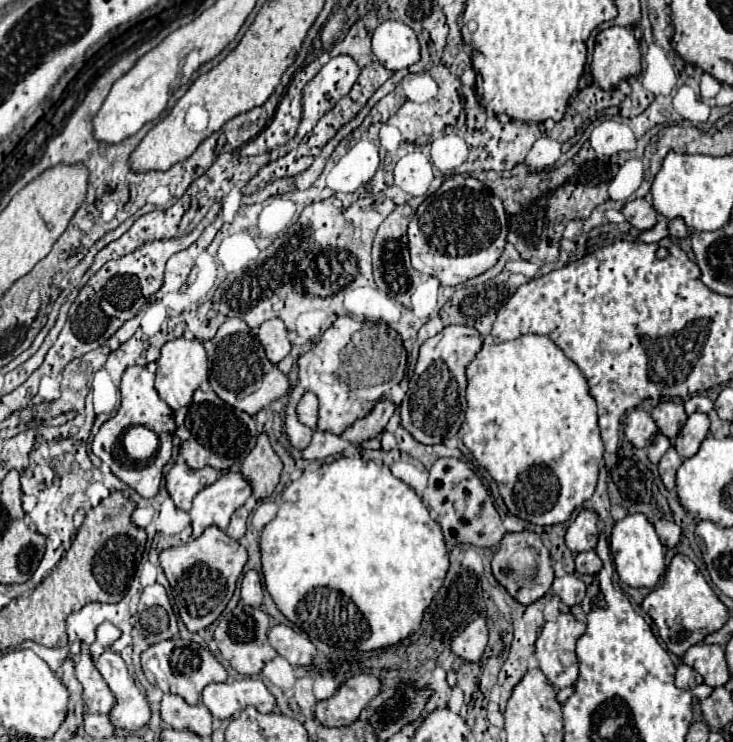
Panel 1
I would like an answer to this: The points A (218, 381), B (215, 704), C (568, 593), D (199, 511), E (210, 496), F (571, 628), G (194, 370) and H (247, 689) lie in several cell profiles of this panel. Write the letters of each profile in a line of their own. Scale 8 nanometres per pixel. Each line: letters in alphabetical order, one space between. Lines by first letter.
A
B H
C
D E
F
G

